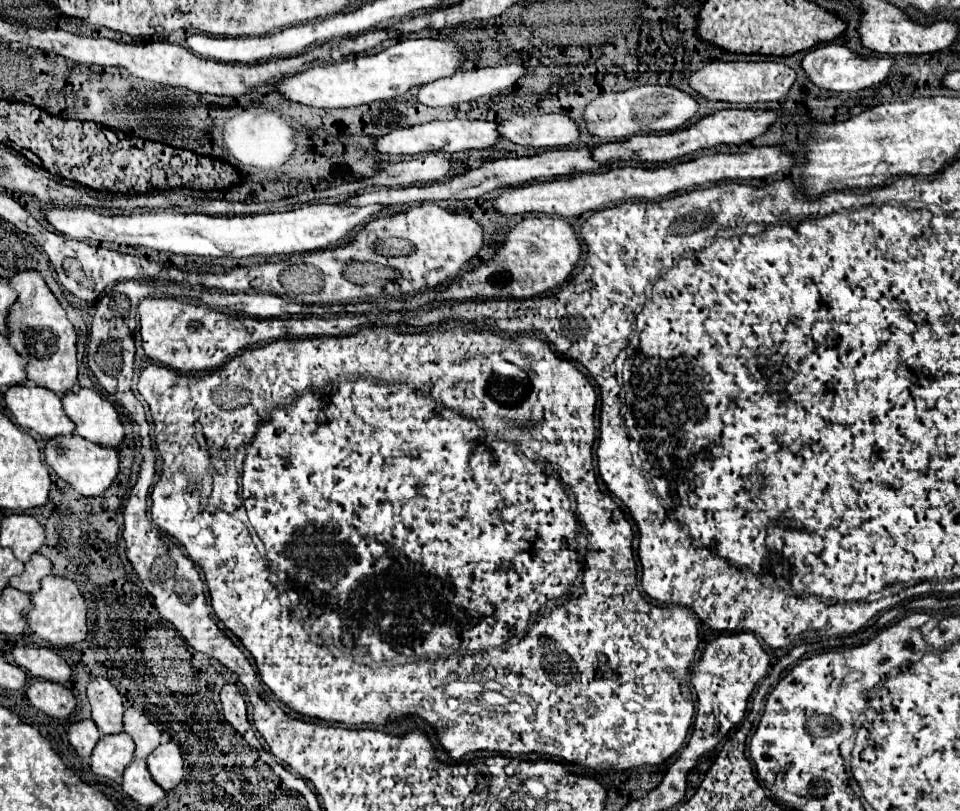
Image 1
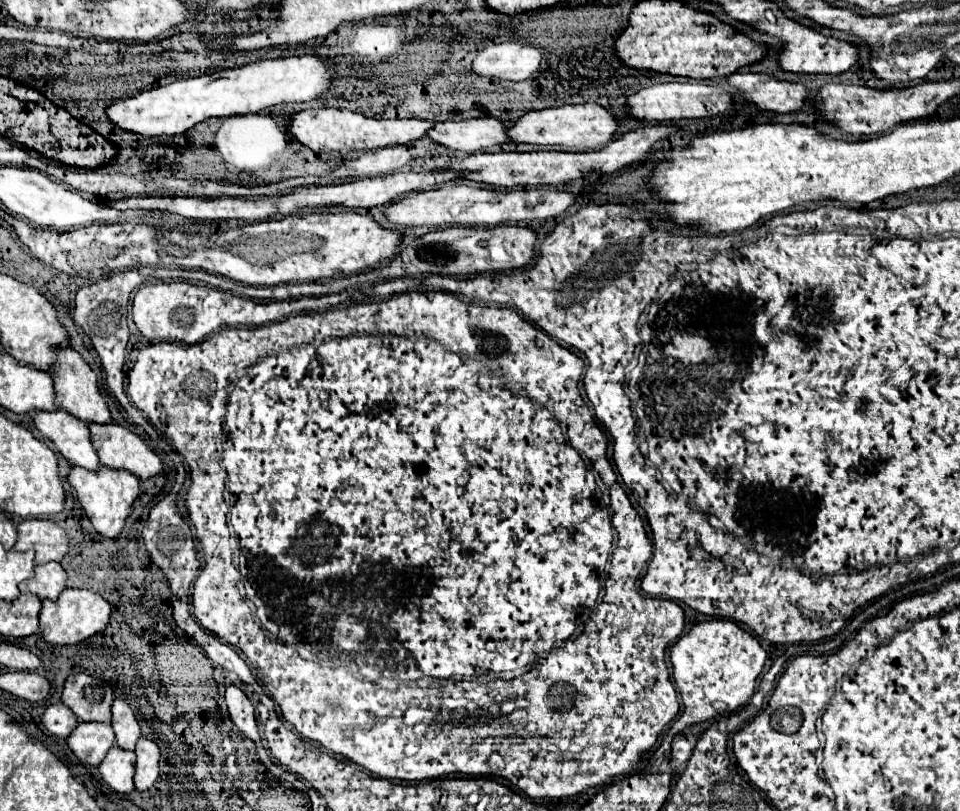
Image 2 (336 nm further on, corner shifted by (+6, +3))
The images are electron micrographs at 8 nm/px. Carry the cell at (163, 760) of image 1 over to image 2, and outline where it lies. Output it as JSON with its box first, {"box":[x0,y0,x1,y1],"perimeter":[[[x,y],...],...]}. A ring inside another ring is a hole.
{"box":[133,737,159,791],"perimeter":[[[141,737],[137,741],[135,755],[137,755],[137,763],[135,763],[133,783],[137,791],[145,791],[159,777],[159,747],[153,741]]]}

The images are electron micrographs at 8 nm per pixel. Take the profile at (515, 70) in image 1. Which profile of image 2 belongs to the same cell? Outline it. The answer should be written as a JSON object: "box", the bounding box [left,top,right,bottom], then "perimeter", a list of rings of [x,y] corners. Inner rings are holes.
{"box":[473,43,541,81],"perimeter":[[[499,43],[485,47],[473,61],[473,71],[483,77],[525,81],[537,73],[541,53],[525,43]]]}

